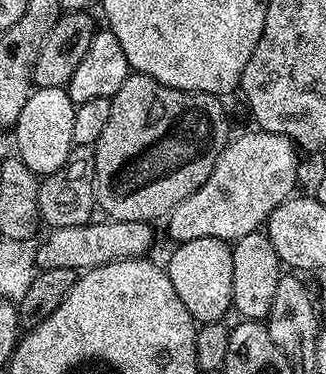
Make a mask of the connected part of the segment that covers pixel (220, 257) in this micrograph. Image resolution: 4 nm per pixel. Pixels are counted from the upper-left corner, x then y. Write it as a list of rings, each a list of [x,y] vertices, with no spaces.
[[[202,237],[178,242],[174,246],[171,258],[165,261],[169,283],[177,291],[185,311],[199,325],[208,325],[214,321],[223,321],[226,313],[232,312],[233,306],[233,255],[231,245],[219,237]]]

